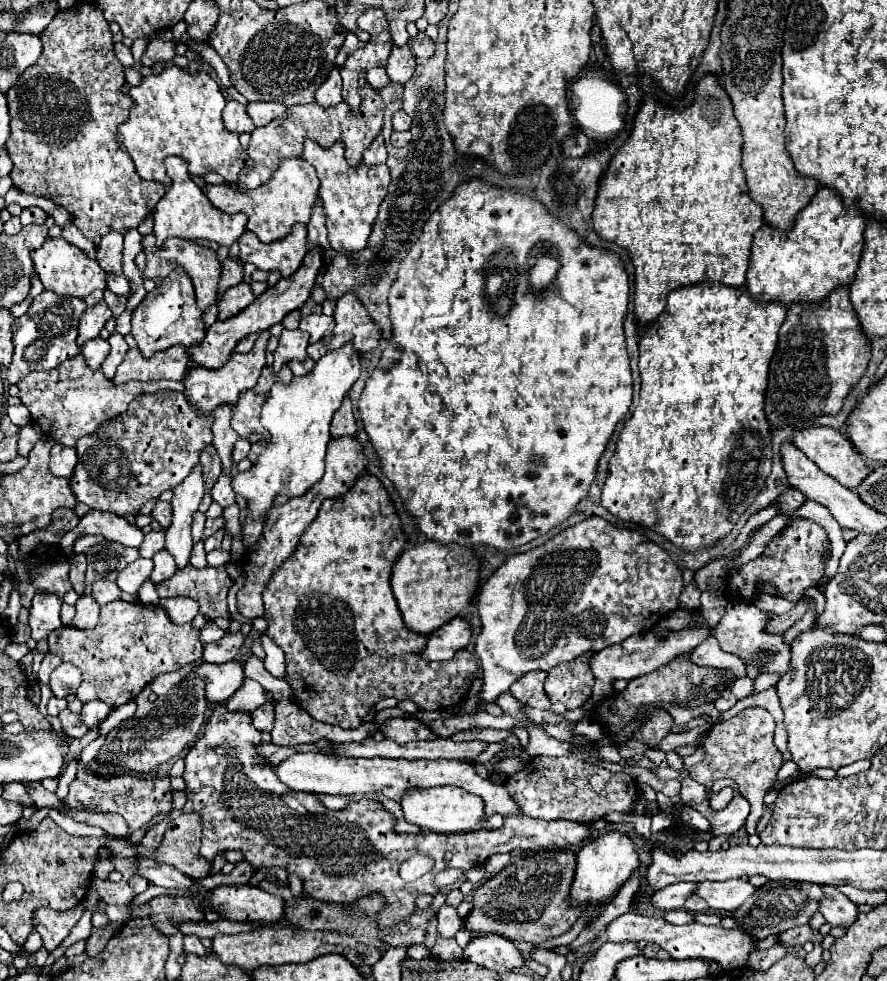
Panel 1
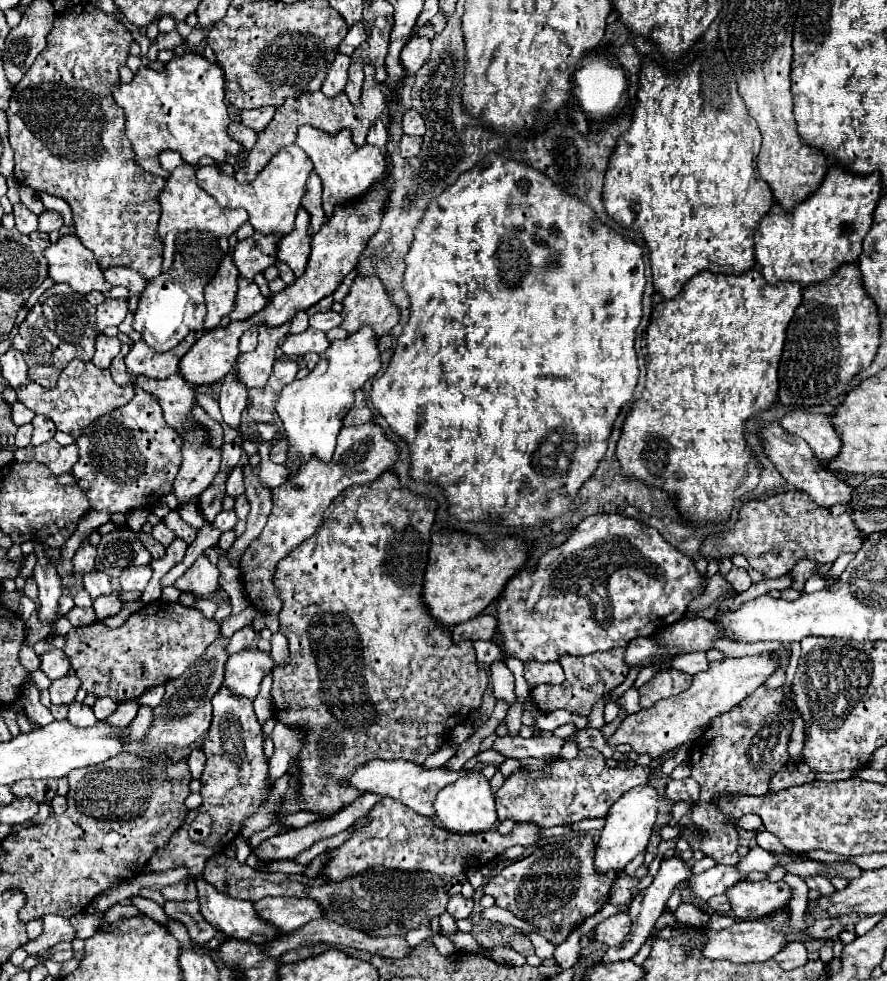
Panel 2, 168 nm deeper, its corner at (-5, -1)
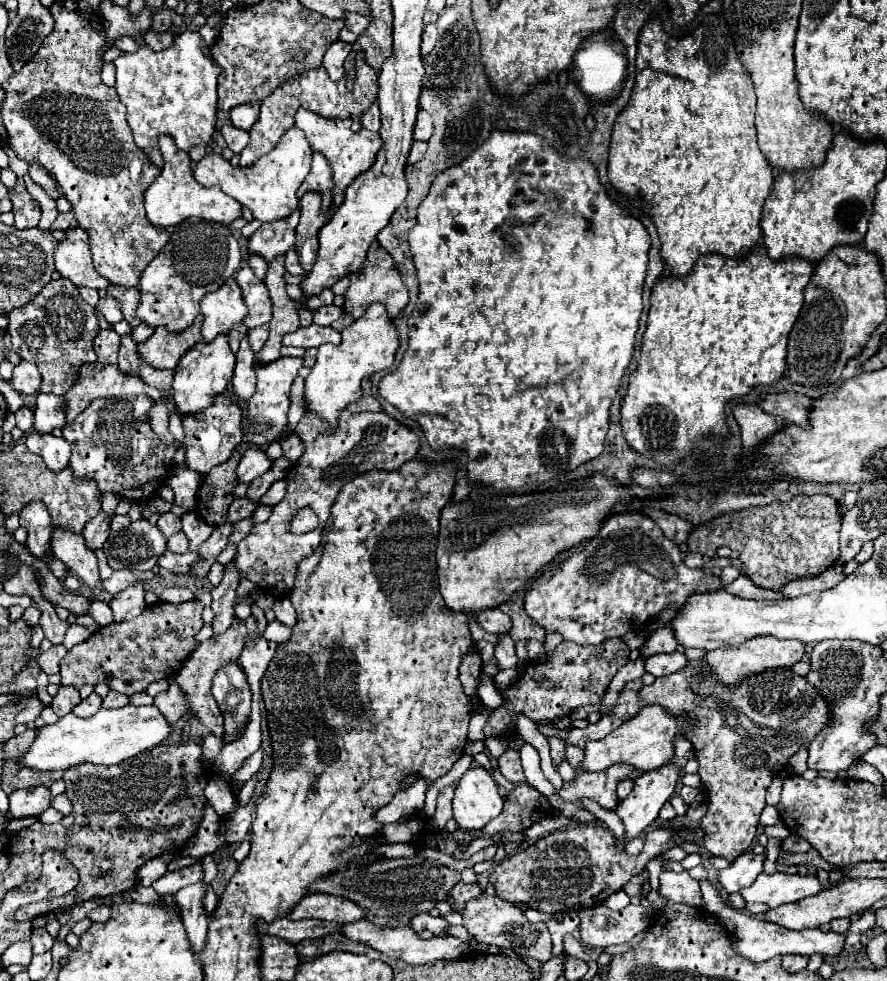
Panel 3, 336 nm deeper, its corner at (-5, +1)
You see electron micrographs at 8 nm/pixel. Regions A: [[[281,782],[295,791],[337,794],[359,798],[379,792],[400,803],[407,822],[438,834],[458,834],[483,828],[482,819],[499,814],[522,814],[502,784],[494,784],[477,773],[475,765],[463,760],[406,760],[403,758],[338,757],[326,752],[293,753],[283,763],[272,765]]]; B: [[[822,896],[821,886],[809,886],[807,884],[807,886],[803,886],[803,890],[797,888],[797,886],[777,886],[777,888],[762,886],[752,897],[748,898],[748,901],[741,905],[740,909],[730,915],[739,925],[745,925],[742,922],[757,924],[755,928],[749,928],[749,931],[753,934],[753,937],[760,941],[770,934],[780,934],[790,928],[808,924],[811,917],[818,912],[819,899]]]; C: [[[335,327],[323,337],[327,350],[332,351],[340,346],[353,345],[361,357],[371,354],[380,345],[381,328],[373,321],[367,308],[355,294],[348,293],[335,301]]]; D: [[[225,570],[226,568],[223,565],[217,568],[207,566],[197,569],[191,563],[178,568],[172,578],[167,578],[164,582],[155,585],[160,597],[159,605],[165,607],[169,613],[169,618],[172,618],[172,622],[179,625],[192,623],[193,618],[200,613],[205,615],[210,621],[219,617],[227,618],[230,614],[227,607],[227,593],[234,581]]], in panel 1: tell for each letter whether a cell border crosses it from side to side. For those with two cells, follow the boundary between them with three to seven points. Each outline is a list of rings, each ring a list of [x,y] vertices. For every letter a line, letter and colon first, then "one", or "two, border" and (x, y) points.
A: two, border (400, 802), (410, 788), (457, 785), (476, 793), (482, 799), (486, 816)
B: one
C: one
D: two, border (160, 599), (185, 595), (191, 597), (199, 605), (200, 612)

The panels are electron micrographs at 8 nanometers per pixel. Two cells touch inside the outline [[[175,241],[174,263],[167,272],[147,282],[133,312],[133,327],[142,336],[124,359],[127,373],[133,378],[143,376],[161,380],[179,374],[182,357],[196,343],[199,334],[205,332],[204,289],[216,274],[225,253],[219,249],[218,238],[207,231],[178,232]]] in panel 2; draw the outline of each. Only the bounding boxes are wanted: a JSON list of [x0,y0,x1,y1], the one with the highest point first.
[[133,231,225,353],[124,333,198,380]]

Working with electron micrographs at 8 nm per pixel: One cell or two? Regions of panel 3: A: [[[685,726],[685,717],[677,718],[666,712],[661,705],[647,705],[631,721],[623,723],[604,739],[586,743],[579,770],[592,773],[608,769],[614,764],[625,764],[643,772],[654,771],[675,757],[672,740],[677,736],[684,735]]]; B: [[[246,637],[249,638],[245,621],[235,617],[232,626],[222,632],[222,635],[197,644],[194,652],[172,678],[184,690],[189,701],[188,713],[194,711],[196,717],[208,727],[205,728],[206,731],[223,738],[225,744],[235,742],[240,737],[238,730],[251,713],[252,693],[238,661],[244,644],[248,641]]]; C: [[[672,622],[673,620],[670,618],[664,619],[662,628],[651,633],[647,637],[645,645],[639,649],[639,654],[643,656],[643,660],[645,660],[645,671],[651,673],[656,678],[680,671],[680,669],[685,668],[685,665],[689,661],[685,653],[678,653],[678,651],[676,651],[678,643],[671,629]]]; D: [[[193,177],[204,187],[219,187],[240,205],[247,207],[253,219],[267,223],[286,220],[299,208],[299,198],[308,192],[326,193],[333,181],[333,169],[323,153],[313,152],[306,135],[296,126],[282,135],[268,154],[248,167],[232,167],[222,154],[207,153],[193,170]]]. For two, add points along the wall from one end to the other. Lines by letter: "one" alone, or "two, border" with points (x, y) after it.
A: one
B: two, border (237, 660), (230, 660), (225, 663), (211, 679), (210, 692), (223, 716), (223, 737)
C: two, border (676, 651), (668, 653), (657, 652), (650, 654), (644, 659)
D: two, border (313, 152), (309, 171), (297, 188), (296, 196), (298, 198)

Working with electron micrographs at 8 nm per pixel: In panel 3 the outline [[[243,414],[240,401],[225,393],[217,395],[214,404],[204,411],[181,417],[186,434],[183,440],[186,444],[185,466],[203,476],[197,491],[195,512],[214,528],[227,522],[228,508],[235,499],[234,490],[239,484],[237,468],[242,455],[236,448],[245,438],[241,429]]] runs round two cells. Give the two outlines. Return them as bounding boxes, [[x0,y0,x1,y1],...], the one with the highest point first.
[[182,393,245,475],[195,450,241,528]]

